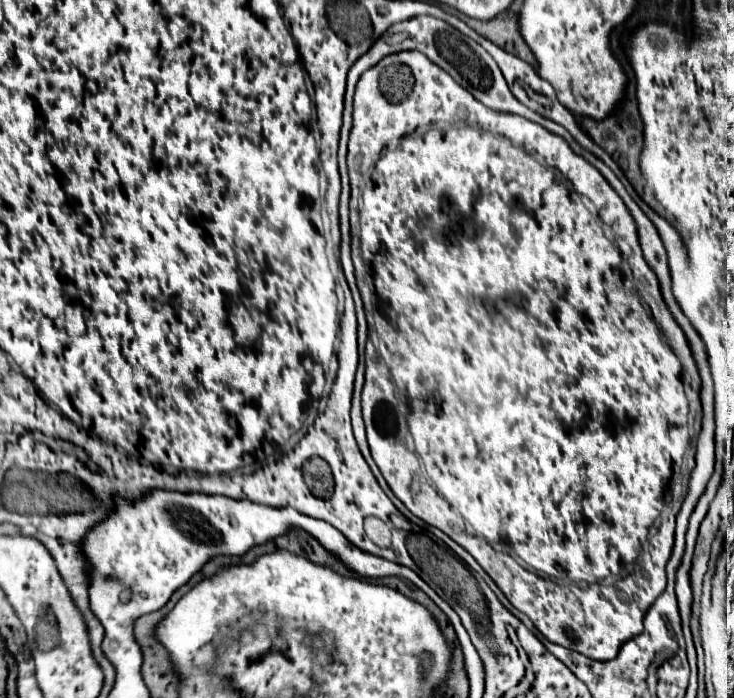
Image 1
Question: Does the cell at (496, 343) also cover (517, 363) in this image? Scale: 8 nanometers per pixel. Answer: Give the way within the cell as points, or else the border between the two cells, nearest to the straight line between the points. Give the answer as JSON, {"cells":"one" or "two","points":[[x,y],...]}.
{"cells":"one","points":[[509,348]]}

